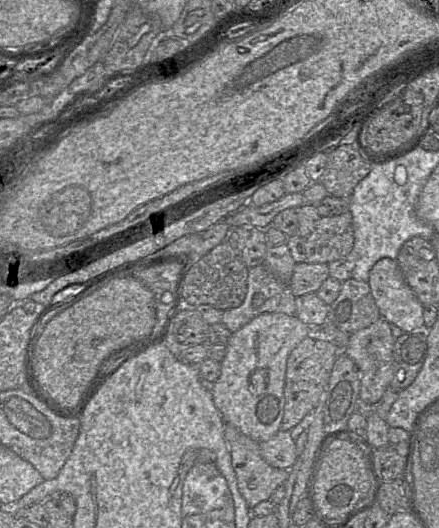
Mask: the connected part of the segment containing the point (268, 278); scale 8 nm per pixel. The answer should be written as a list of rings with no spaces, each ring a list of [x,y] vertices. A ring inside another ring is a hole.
[[[264,264],[251,267],[244,301],[239,307],[224,310],[222,323],[233,333],[263,313],[296,316],[295,298],[289,283],[276,278]]]

